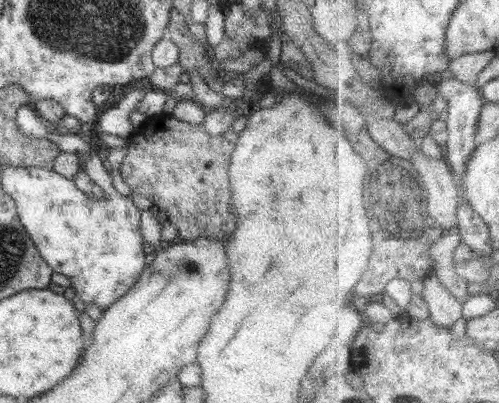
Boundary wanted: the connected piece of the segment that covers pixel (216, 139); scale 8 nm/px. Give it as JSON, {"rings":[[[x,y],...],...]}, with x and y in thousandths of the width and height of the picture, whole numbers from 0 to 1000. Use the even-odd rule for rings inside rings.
{"rings":[[[343,283],[297,290],[255,352],[240,432],[265,476],[325,516],[331,546],[359,573],[355,598],[447,591],[467,576],[471,531],[459,506],[463,457],[455,419],[473,357],[449,335],[419,337],[407,308],[355,298]]]}

